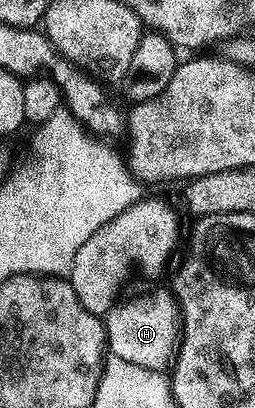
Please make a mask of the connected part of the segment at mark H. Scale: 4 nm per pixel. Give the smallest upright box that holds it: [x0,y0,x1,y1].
[103,289,180,371]

